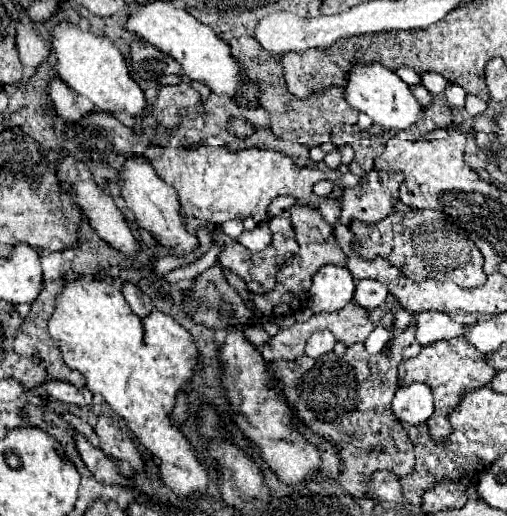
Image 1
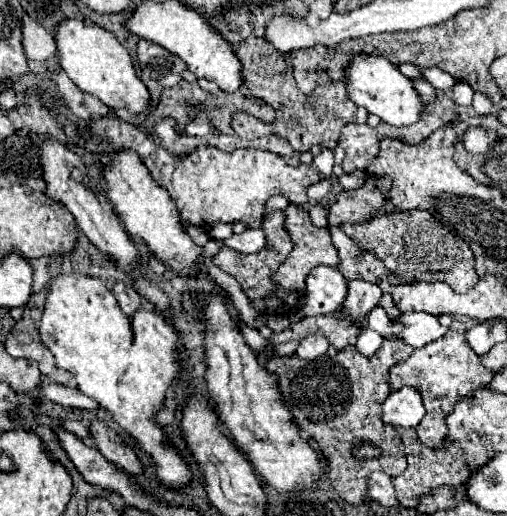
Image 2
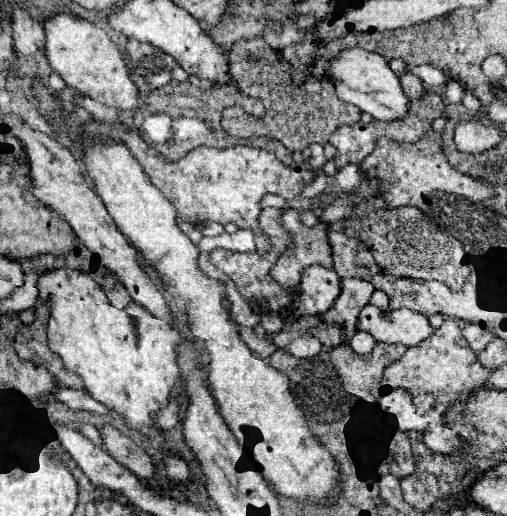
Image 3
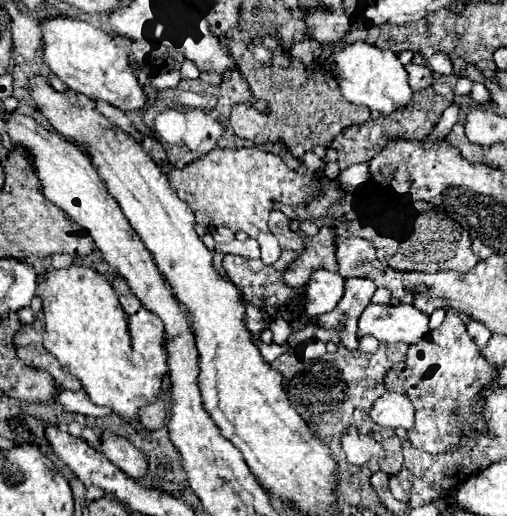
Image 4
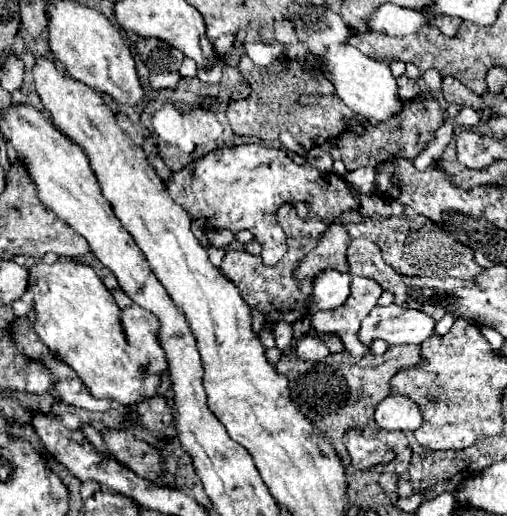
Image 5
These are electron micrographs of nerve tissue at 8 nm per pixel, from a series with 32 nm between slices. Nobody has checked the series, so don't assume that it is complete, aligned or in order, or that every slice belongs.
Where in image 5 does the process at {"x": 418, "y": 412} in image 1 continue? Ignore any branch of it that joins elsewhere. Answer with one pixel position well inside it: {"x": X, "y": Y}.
{"x": 394, "y": 413}

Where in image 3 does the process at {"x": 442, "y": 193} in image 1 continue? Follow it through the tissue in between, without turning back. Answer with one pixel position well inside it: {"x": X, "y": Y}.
{"x": 418, "y": 175}

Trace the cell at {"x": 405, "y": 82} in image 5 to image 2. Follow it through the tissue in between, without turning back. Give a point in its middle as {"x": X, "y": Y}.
{"x": 424, "y": 88}

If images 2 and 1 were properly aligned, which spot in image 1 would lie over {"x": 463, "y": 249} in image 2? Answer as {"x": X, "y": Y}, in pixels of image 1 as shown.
{"x": 471, "y": 248}

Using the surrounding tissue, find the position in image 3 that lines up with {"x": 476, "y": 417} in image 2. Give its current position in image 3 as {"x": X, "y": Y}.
{"x": 468, "y": 415}

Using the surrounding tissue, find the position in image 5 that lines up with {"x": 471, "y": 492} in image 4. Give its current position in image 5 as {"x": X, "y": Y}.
{"x": 480, "y": 487}

